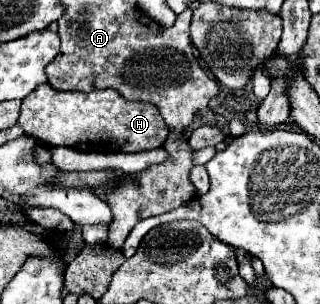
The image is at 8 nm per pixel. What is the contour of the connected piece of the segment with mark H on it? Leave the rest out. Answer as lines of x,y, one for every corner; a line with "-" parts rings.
40,84
32,94
22,100
18,124
28,136
38,138
46,146
66,146
76,150
96,150
96,152
142,152
160,148
168,136
168,126
164,124
160,112
152,104
128,102
116,90
96,90
96,92
58,92
50,84

